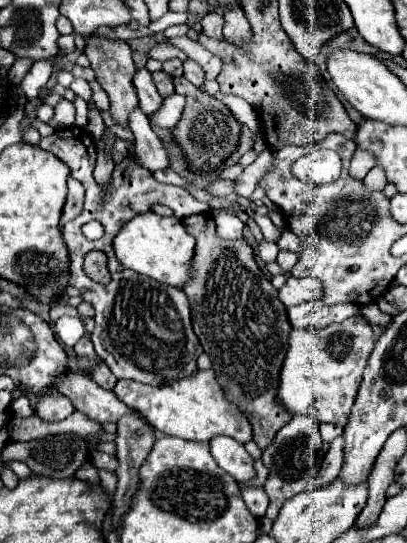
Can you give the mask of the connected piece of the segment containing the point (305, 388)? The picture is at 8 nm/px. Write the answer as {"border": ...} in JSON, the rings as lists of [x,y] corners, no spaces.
{"border":[[[358,316],[324,330],[292,330],[288,354],[280,374],[278,400],[292,414],[310,414],[320,422],[344,426],[356,400],[362,372],[374,350],[372,326]]]}

